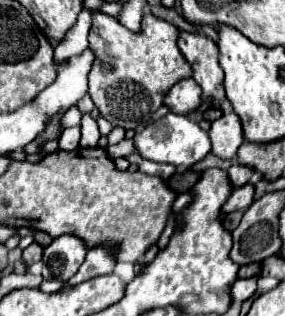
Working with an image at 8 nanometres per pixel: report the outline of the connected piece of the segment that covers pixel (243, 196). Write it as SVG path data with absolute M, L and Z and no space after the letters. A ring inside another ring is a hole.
M251 183L237 187L233 191L233 195L229 197L229 201L223 205L223 213L231 213L231 211L237 211L237 209L247 209L253 203L253 197L255 197L255 187Z

